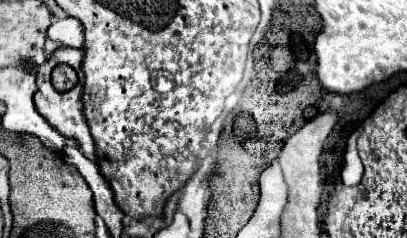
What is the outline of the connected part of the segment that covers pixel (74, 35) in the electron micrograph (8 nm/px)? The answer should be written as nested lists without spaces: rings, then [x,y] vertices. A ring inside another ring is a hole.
[[[66,16],[66,18],[54,20],[50,24],[48,38],[56,40],[56,42],[62,42],[66,46],[72,46],[72,48],[82,48],[82,44],[84,44],[84,30],[82,30],[82,24],[76,18]]]

